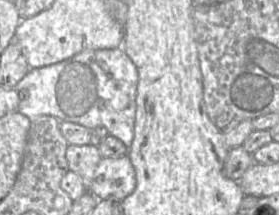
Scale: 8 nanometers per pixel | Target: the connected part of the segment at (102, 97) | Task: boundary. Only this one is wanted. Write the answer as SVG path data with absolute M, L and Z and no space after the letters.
M122 47L114 49L90 49L75 54L71 58L54 64L31 68L16 84L17 91L28 90L27 99L20 100L18 111L31 120L43 115L51 115L61 121L74 122L91 130L91 145L98 146L102 140L95 128L104 126L110 135L122 140L129 148L134 138L136 119L136 95L138 70Z

